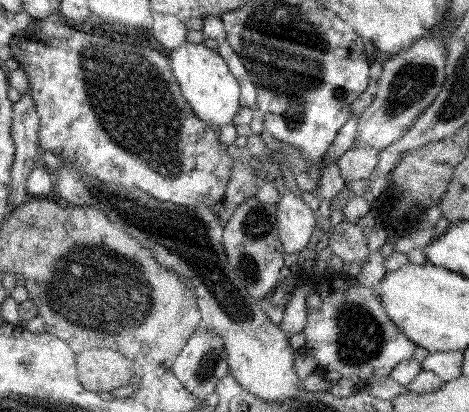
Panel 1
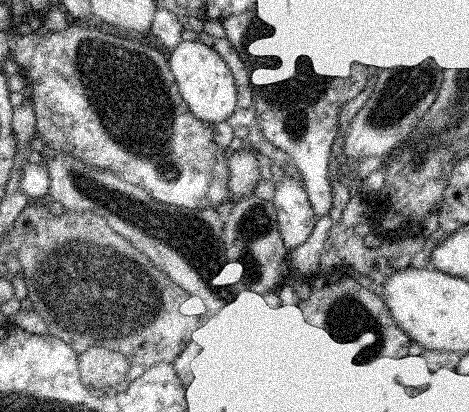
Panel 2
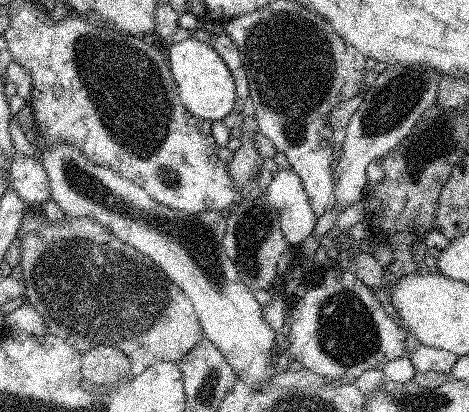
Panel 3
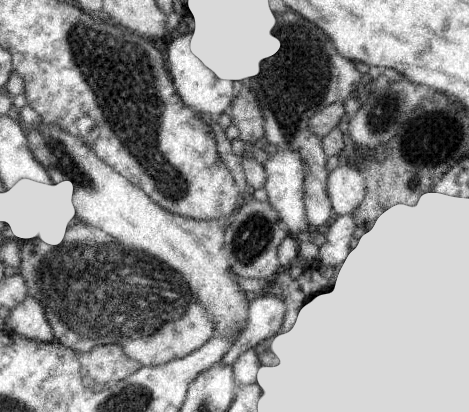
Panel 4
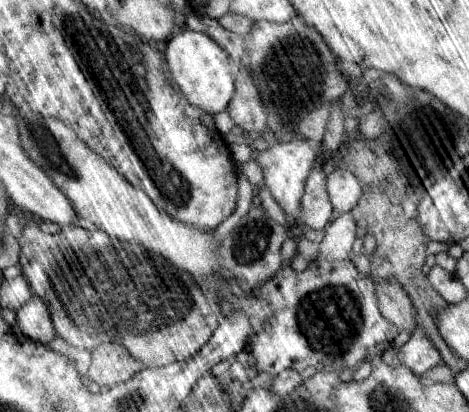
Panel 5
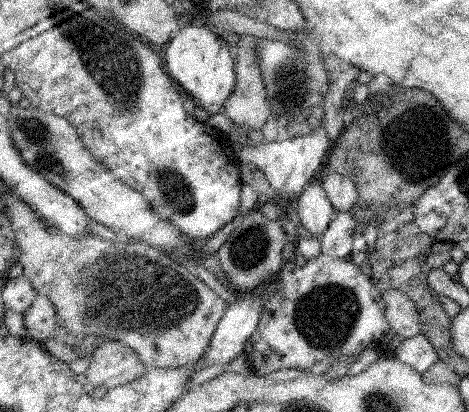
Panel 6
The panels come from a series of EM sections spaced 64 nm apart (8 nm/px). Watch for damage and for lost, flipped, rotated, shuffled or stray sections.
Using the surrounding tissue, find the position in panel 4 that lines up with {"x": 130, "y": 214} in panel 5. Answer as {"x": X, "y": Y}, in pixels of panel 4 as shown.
{"x": 130, "y": 214}

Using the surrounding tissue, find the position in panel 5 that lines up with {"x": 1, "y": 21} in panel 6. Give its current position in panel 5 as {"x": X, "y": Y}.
{"x": 1, "y": 21}

